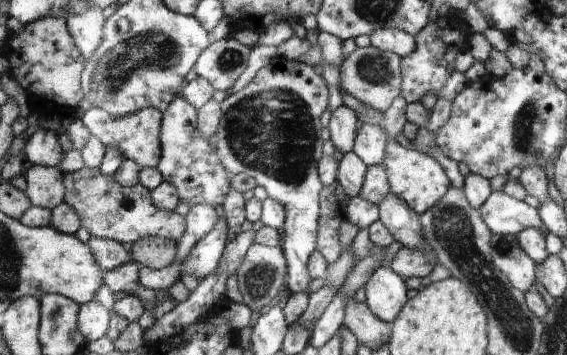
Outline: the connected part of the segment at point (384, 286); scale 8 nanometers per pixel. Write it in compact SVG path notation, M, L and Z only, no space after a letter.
M388 266L372 271L364 286L367 307L385 323L392 324L409 301L403 279Z

